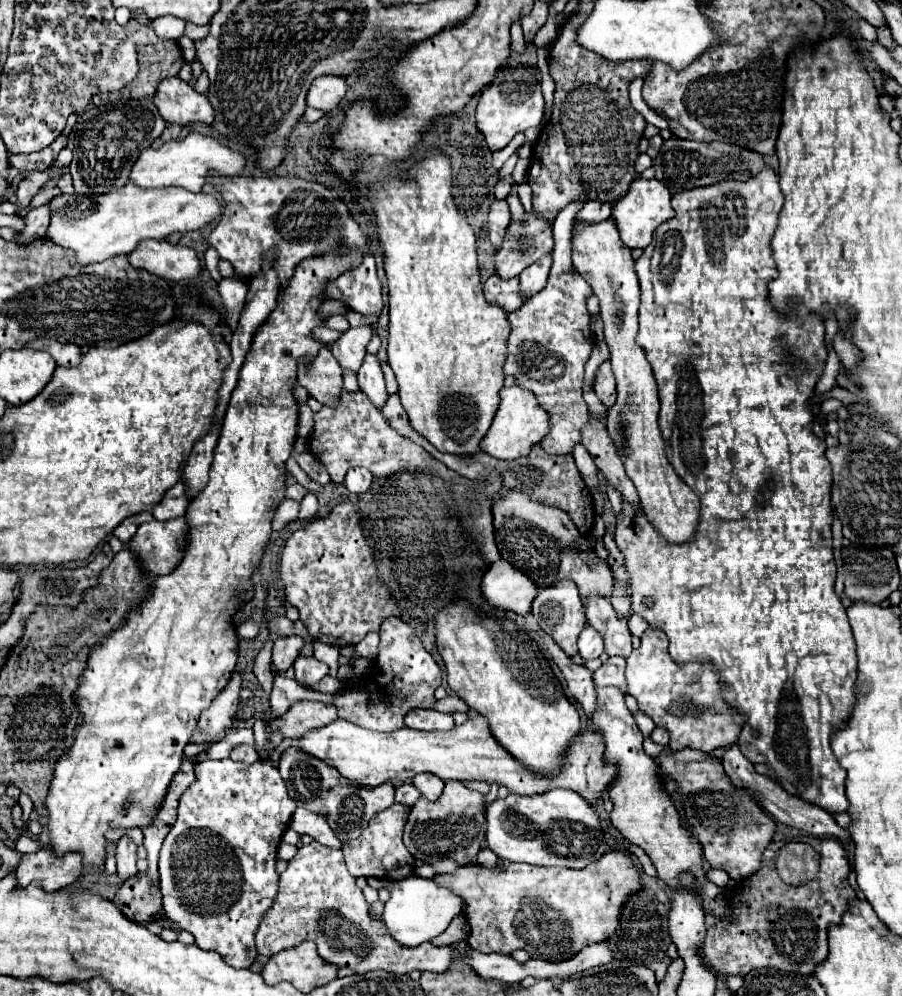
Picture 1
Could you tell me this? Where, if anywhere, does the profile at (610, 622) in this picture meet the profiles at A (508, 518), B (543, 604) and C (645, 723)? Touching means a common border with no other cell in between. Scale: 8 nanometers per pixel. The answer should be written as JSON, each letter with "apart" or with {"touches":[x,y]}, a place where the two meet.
{"A":{"touches":[596,593]},"B":{"touches":[585,612]},"C":"apart"}

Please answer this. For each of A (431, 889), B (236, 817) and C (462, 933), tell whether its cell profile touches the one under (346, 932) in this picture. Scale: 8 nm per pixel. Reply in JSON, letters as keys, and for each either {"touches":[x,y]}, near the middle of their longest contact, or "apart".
{"A":{"touches":[399,941]},"B":{"touches":[264,914]},"C":{"touches":[440,945]}}

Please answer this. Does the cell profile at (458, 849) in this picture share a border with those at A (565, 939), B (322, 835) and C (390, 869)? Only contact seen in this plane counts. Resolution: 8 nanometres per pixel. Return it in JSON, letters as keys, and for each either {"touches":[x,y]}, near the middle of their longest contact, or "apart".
{"A":{"touches":[468,863]},"B":"apart","C":{"touches":[402,836]}}

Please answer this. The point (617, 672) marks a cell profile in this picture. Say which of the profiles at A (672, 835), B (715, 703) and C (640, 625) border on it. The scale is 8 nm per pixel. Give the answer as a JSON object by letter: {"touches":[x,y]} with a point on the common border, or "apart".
{"A":{"touches":[613,686]},"B":{"touches":[626,676]},"C":"apart"}

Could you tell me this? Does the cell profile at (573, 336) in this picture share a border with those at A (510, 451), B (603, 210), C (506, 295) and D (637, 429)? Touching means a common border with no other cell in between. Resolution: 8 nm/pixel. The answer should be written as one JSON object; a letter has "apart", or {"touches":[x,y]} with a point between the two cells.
{"A":{"touches":[541,406]},"B":{"touches":[580,210]},"C":{"touches":[517,309]},"D":{"touches":[572,262]}}

